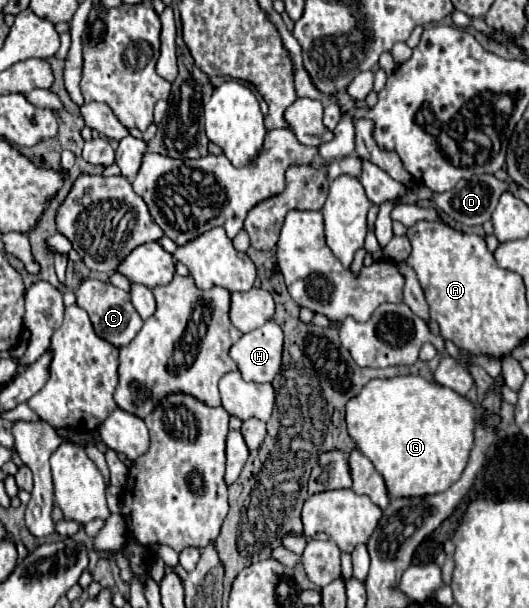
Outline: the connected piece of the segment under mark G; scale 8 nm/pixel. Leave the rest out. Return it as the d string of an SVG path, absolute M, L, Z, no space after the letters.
M395 376L371 380L363 392L347 402L347 430L357 442L359 450L373 462L377 472L385 478L391 496L429 496L447 490L459 480L467 458L475 446L475 428L479 424L477 408L465 396L427 382L421 376Z

